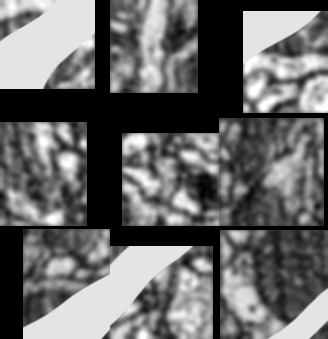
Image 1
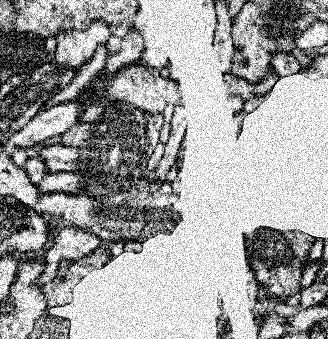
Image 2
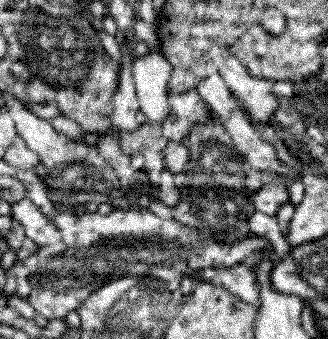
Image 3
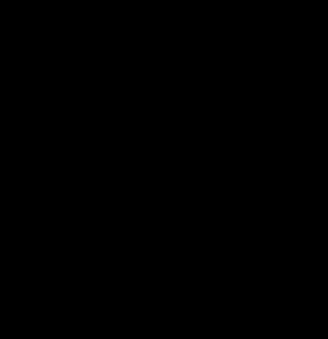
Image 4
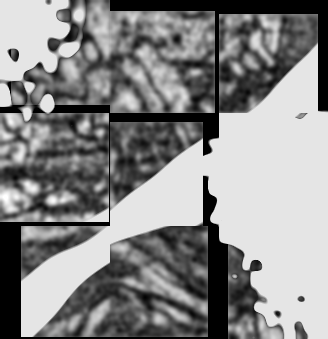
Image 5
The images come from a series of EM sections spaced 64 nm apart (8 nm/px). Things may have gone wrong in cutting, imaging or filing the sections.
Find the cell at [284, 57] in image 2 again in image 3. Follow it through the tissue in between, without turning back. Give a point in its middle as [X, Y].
[46, 110]

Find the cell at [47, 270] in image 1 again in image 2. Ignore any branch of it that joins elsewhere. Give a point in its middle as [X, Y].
[156, 156]

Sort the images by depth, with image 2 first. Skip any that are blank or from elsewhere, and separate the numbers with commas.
2, 3, 5, 1

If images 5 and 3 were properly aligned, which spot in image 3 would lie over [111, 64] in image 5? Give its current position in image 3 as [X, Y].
[176, 107]

